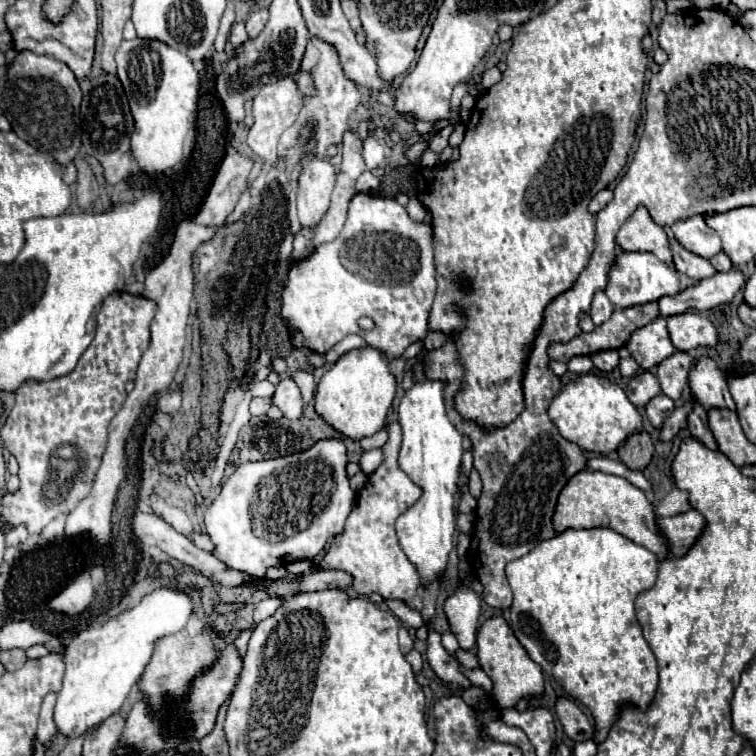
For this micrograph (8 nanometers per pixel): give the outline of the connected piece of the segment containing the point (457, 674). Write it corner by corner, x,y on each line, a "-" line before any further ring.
429,630
429,636
427,636
427,662
441,680
453,682
465,690
471,686
469,678
459,670
457,660
443,648
441,634
435,630

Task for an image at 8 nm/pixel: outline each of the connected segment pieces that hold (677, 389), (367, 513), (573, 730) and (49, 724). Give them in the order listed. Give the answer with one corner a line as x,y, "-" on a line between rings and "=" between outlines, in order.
675,352
657,366
657,380
665,396
679,400
687,386
687,372
691,370
693,358
687,352
=
391,422
385,426
385,430
389,434
389,440
383,446
385,458
381,466
367,478
365,486
357,492
357,504
347,518
345,532
335,536
319,568
343,570
351,574
353,578
351,588
357,594
369,596
377,592
385,600
401,600
409,608
415,608
427,624
435,618
435,604
437,604
439,586
441,586
439,578
429,584
423,584
417,568
409,562
409,558
401,550
397,534
395,534
397,516
419,500
421,488
413,484
411,478
397,464
397,454
401,448
401,426
397,422
=
557,698
555,702
555,712
563,724
565,734
575,740
575,742
583,742
583,740
591,740
593,738
593,726
589,722
589,718
581,712
581,708
569,700
569,698
=
47,694
47,696
45,696
45,700
43,700
43,706
41,706
39,728
37,728
37,740
39,740
45,748
47,748
47,746
51,746
53,736
59,732
59,730
57,730
57,726
55,726
55,720
53,720
55,700
57,700
57,696
55,696
55,694

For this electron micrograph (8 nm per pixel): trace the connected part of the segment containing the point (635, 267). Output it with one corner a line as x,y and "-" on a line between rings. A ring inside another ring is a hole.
621,252
615,256
607,272
607,288
605,294
613,302
615,308
629,308
631,304
645,304
659,300
659,296
675,296
679,292
679,272
665,262
661,262
651,252

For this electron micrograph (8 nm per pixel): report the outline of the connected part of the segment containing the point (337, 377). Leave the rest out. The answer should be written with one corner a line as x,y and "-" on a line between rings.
371,346
355,348
345,352
319,380
315,390
315,410
341,434
361,440
363,436
373,436
385,426
385,416
395,392
397,380
389,370
385,352

